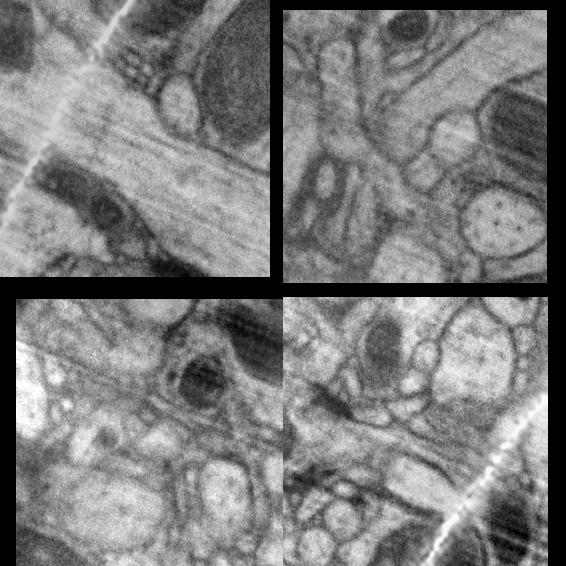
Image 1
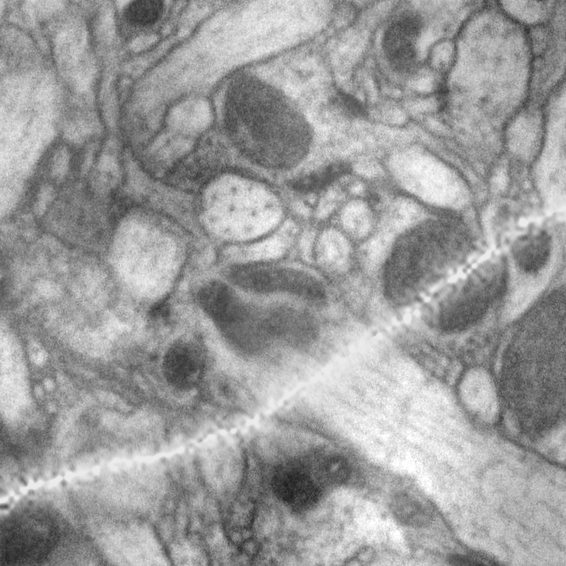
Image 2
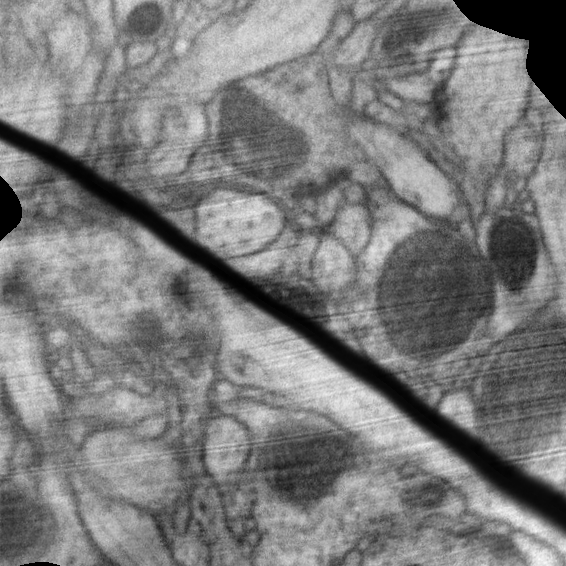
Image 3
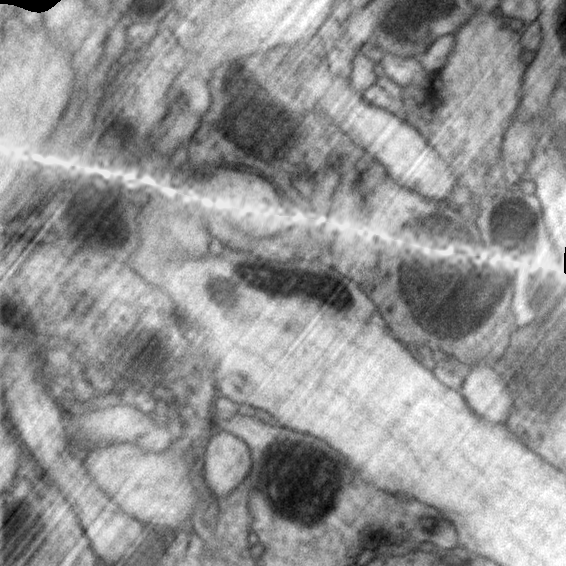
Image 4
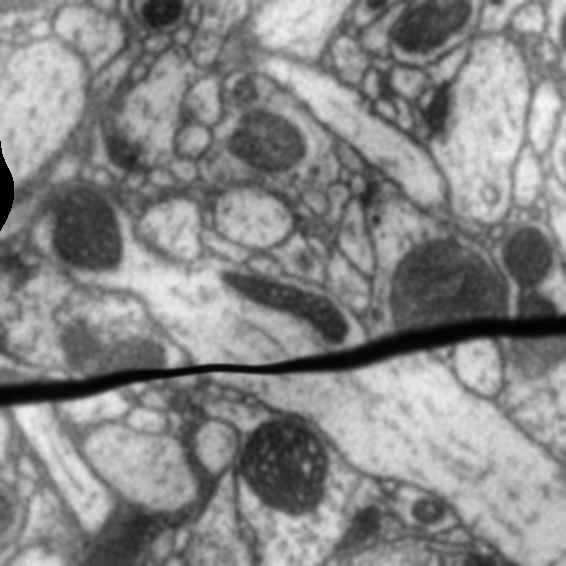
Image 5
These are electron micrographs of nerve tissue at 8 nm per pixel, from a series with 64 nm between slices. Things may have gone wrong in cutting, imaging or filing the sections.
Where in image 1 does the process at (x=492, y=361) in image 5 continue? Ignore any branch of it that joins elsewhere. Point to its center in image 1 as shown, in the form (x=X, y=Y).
(x=179, y=104)

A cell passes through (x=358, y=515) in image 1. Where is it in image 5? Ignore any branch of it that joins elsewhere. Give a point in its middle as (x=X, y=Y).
(x=355, y=239)

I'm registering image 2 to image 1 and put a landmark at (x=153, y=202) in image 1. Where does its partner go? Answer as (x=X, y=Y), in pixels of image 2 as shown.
(x=452, y=496)

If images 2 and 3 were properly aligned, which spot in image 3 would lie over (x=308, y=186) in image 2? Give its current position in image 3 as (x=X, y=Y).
(x=308, y=195)

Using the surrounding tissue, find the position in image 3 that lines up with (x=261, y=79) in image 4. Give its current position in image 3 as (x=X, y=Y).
(x=260, y=99)

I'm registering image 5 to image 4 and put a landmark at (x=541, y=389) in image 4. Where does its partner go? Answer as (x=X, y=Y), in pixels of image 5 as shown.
(x=529, y=363)

